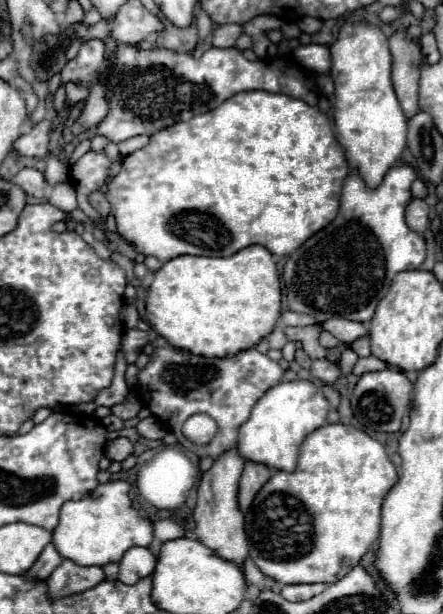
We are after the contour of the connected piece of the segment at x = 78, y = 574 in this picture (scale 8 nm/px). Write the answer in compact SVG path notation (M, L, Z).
M64 559L60 567L48 577L48 589L52 597L66 597L72 593L86 591L104 581L102 567L82 567L70 559Z

